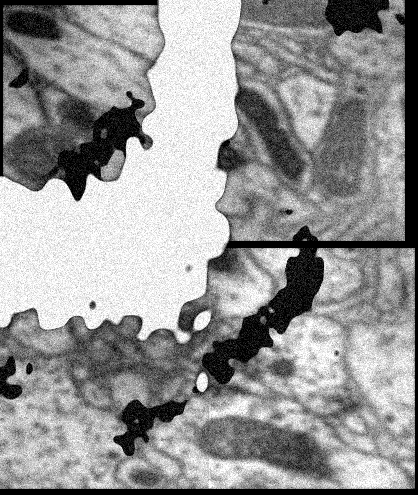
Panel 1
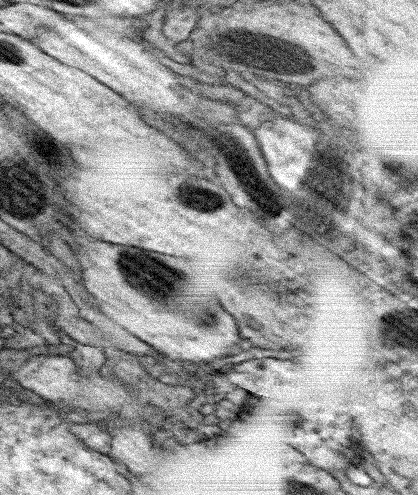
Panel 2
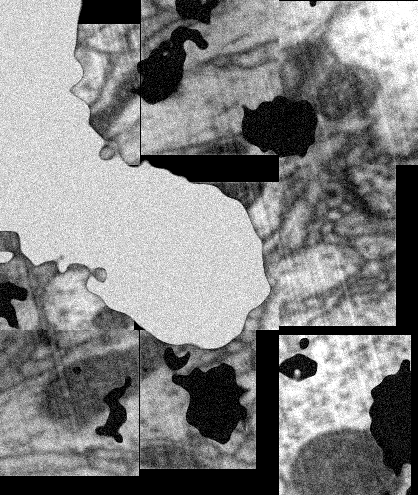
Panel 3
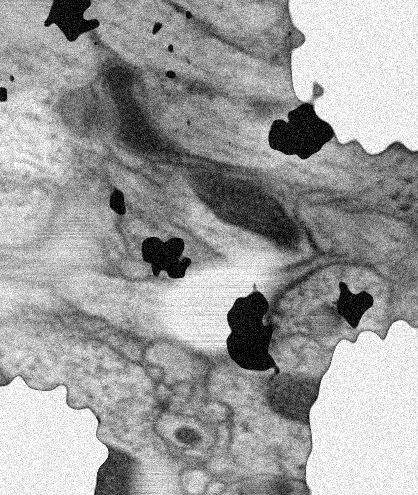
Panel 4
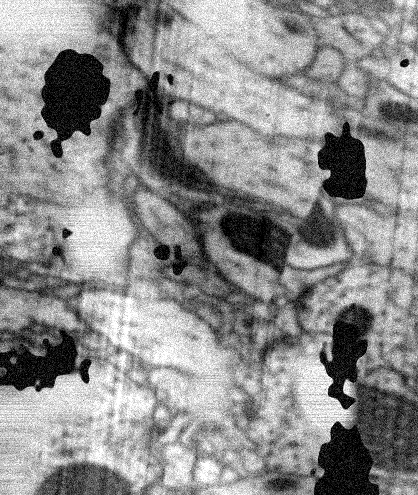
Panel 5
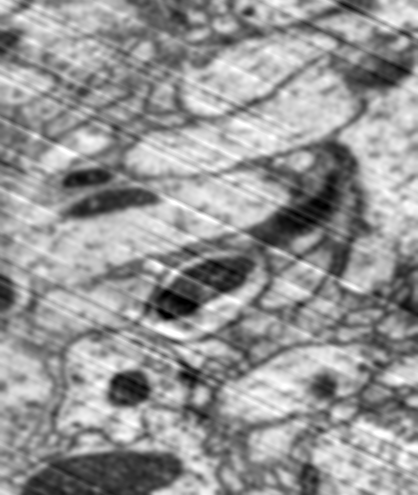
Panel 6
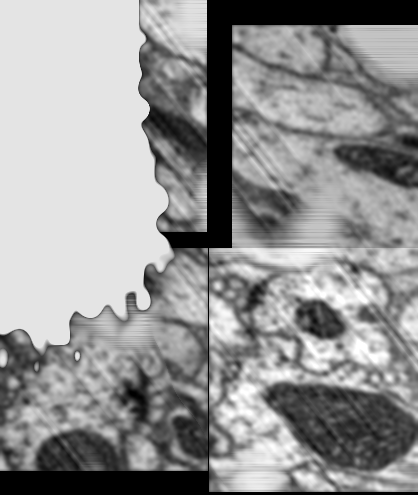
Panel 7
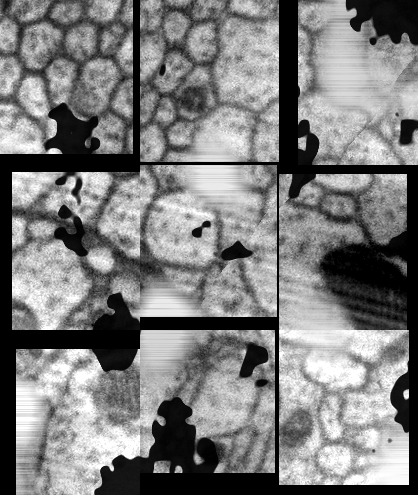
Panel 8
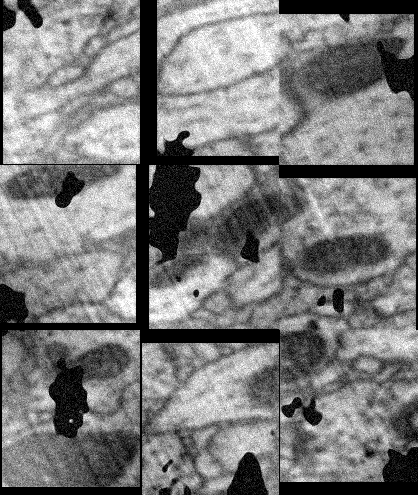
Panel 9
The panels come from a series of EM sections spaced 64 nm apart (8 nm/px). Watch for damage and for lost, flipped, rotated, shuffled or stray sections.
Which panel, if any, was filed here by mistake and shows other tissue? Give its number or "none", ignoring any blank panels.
8

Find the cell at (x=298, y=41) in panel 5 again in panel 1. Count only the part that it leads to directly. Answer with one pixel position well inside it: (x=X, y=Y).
(x=133, y=20)

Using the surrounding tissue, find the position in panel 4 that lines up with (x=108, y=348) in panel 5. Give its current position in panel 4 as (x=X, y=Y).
(x=102, y=330)

